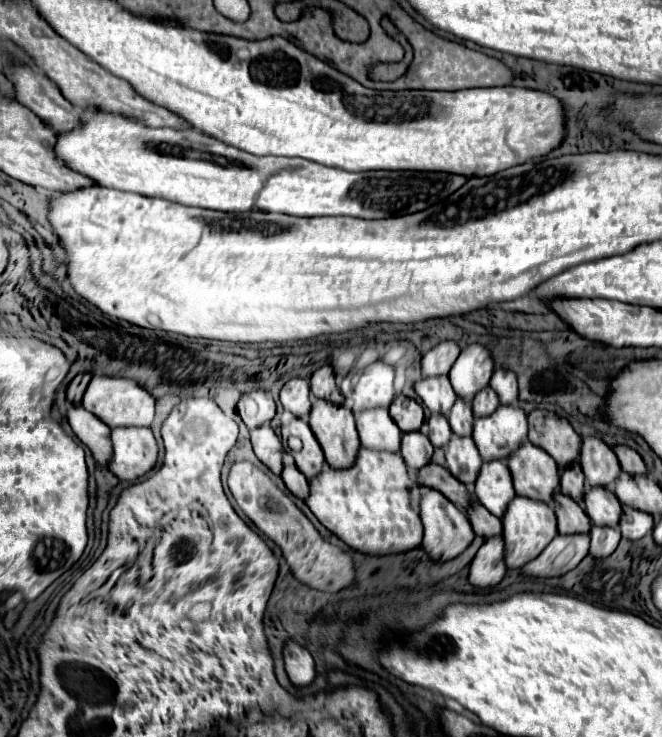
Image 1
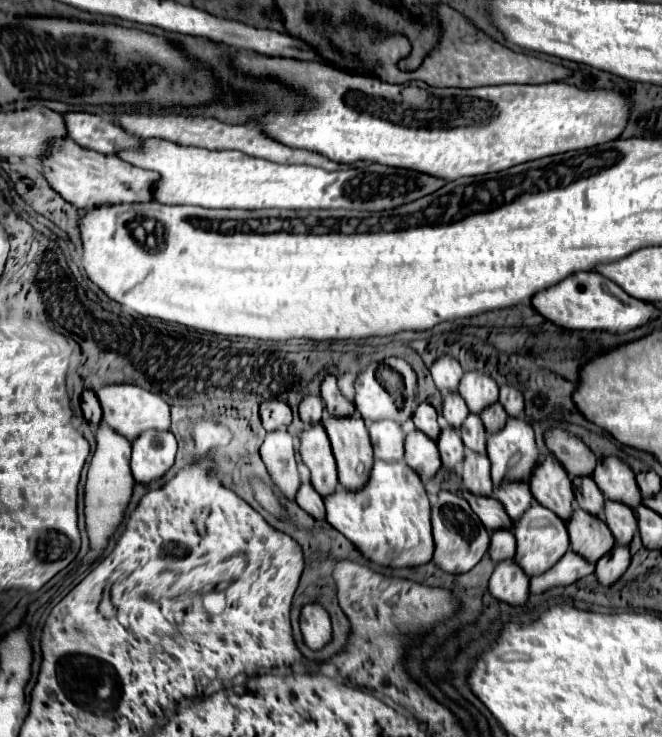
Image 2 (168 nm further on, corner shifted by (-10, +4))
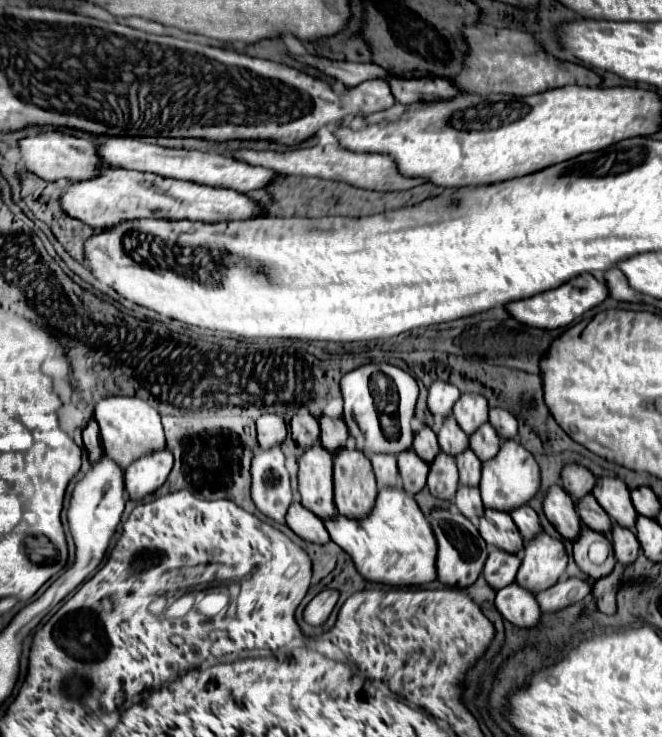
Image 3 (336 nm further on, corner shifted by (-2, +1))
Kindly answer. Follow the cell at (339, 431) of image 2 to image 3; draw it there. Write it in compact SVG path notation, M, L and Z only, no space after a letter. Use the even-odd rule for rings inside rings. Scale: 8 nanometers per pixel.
M340 448L334 452L334 502L336 510L348 518L362 518L374 506L374 498L378 494L374 472L370 460L362 454L362 450Z

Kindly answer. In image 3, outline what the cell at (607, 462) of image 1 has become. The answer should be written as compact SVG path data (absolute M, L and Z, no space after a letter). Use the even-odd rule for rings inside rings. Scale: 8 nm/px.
M608 476L596 478L592 494L616 524L620 524L624 528L630 528L630 530L634 528L638 514L632 506L630 490L624 484L624 480L608 478Z

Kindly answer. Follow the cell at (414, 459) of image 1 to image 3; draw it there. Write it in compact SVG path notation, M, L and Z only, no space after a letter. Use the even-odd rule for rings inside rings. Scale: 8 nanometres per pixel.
M414 448L398 454L398 470L400 470L400 476L404 480L404 490L408 494L416 494L426 486L428 464L422 458L418 458Z

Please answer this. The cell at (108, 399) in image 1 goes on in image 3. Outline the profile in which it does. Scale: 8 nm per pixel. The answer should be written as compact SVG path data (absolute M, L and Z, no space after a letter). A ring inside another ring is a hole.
M130 396L102 398L94 408L94 418L98 420L98 426L100 426L104 452L124 468L138 456L144 456L146 452L158 450L166 444L158 410L152 408L142 398L130 398Z

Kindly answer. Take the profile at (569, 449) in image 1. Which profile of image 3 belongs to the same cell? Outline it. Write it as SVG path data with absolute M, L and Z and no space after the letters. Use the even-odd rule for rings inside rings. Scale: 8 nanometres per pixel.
M568 464L562 470L562 488L570 494L570 498L576 502L582 496L590 494L594 486L594 474L580 466L580 464Z

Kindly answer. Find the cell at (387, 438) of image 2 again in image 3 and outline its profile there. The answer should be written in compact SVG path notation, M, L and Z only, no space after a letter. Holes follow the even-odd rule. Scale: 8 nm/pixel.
M368 454L378 486L400 486L400 474L394 454Z

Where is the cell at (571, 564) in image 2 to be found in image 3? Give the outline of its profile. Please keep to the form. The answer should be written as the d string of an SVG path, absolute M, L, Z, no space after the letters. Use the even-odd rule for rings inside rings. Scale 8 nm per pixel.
M562 576L554 586L538 592L536 602L540 604L542 612L556 612L560 608L566 608L582 600L588 594L590 594L590 584L586 580Z

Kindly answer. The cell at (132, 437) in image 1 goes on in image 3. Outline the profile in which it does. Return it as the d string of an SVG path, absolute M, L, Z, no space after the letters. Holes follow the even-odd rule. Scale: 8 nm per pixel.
M160 448L146 456L140 456L124 470L124 484L132 500L160 488L172 470L172 454L168 448Z

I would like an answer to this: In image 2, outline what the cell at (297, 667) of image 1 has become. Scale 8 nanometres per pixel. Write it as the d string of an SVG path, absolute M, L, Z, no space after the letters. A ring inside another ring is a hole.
M308 603L300 615L300 629L310 649L322 649L332 637L332 623L322 603Z

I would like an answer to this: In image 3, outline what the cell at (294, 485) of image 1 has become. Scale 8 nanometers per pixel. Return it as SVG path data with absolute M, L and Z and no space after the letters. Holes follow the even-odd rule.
M292 502L290 508L288 508L288 514L286 514L286 524L304 540L308 542L316 542L316 544L326 544L330 540L328 536L328 530L324 528L322 520L306 510L300 502Z

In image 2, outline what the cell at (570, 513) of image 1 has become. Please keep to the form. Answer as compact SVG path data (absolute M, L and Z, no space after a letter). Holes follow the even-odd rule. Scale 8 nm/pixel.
M582 509L574 511L566 529L570 535L570 549L594 565L616 545L606 523Z

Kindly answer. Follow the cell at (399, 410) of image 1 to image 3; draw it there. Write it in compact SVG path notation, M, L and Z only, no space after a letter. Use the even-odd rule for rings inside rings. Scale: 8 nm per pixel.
M422 426L416 436L414 436L414 450L418 452L418 456L426 462L432 462L434 456L440 452L440 446L438 446L438 440L436 440L436 434L432 432L430 426Z

